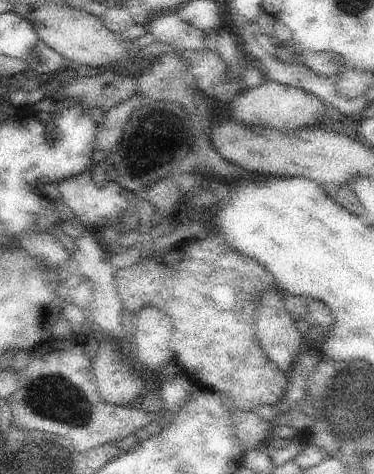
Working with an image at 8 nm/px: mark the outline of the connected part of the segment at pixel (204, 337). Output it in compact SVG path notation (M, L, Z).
M218 234L218 236L208 236L204 238L204 240L182 240L181 243L182 244L177 243L174 244L174 246L168 246L168 248L164 248L164 250L159 253L152 253L149 247L147 256L144 256L144 258L139 257L136 264L128 266L128 268L117 270L114 274L115 286L117 287L117 292L123 305L123 313L138 315L145 307L150 306L157 307L171 319L173 327L171 348L175 353L175 359L181 367L181 371L194 387L205 387L226 394L236 404L238 409L243 409L244 411L252 411L254 408L263 405L279 406L283 404L287 400L286 396L289 396L293 393L294 389L296 389L293 384L293 379L282 370L279 370L273 361L270 361L266 352L263 352L262 346L255 334L255 309L257 299L265 291L272 291L277 288L272 274L257 261L254 261L254 258L246 257L244 254L238 253L230 246L227 246L224 238L220 234Z

